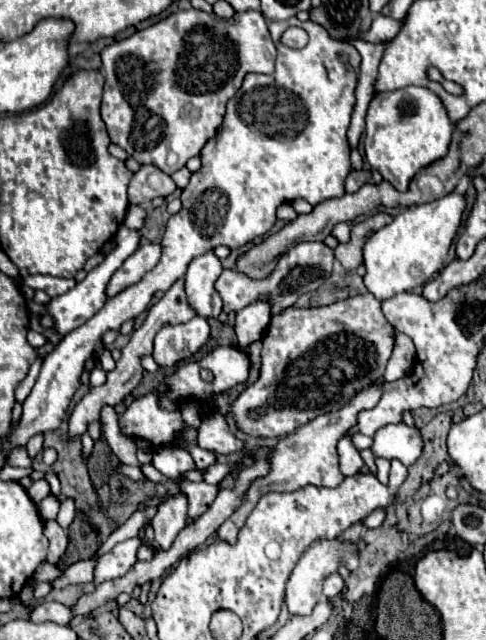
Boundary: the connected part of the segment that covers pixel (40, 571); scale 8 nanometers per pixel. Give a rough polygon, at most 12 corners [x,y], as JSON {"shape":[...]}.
{"shape":[[48,562],[35,571],[37,582],[50,582],[62,575],[62,571]]}

